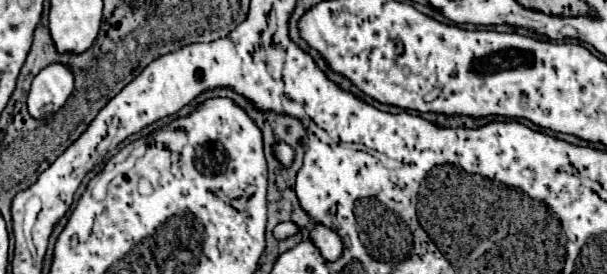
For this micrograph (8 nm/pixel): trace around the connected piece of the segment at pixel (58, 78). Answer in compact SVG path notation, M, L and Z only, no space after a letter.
M62 64L46 66L32 82L28 92L28 112L32 118L42 120L56 114L74 90L74 78Z

